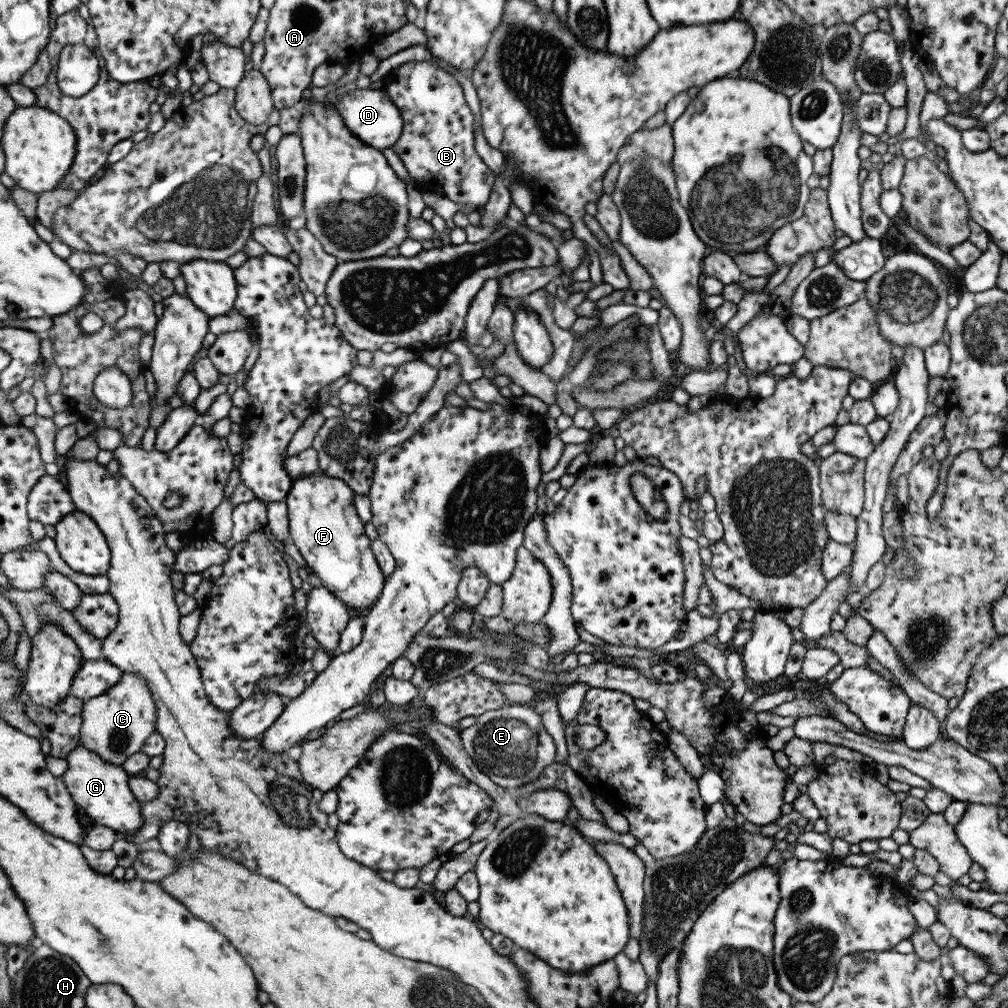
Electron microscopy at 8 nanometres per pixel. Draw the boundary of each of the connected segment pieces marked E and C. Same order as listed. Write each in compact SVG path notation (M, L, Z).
M510 703L485 711L475 717L473 725L461 729L458 737L472 763L485 773L491 782L508 791L532 782L555 758L556 748L552 736L542 725L539 713L525 704Z
M124 672L122 680L110 692L91 698L84 706L80 730L83 746L99 754L103 760L122 765L132 754L146 745L147 739L158 732L158 703L147 681L134 672Z

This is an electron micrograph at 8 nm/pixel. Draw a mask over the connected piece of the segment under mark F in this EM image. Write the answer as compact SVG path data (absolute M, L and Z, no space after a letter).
M317 473L292 481L283 501L286 504L289 541L292 541L298 548L299 554L305 560L306 568L313 574L314 580L341 600L347 609L365 614L369 610L369 606L371 608L376 602L381 592L384 574L370 549L370 540L364 533L364 524L359 520L356 510L353 508L353 497L352 490L339 478Z

